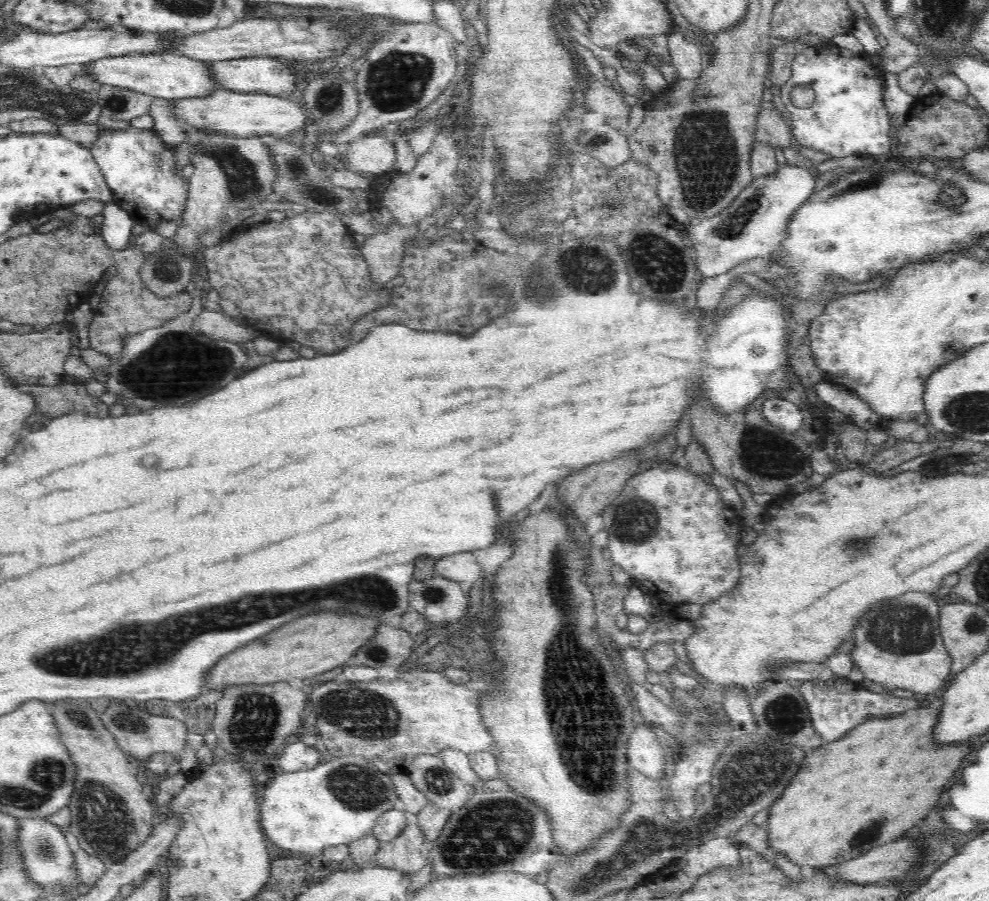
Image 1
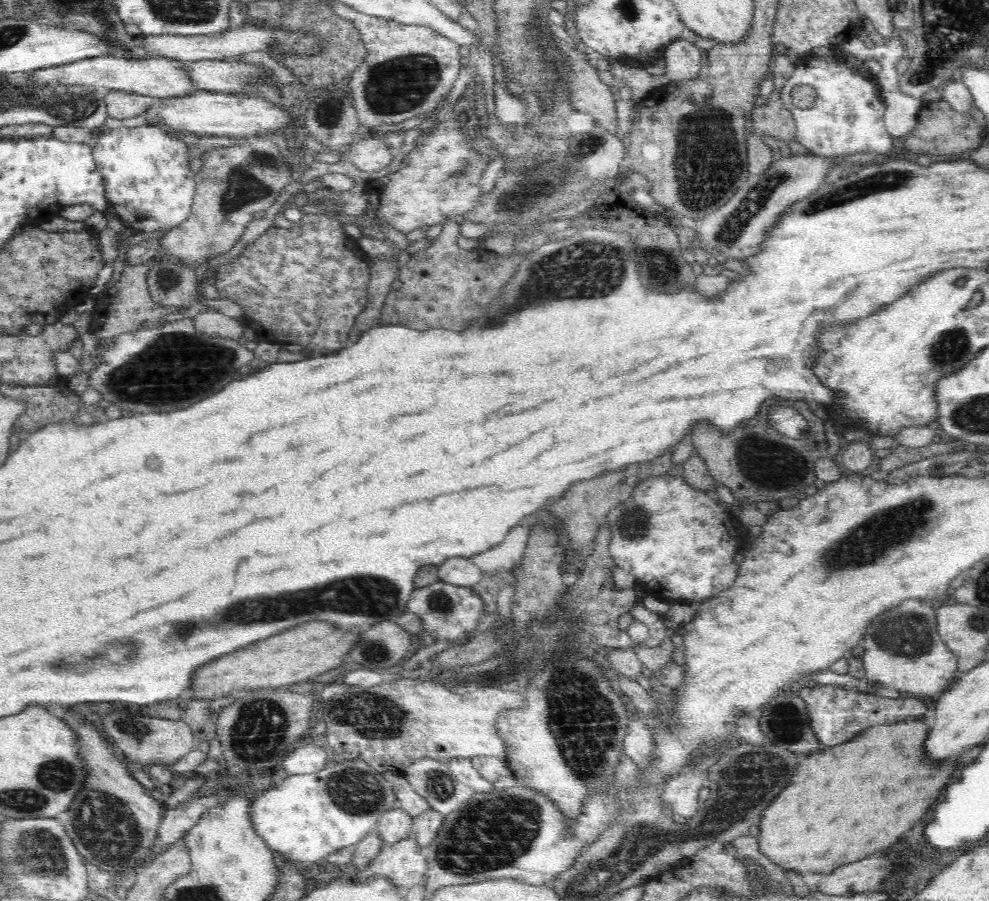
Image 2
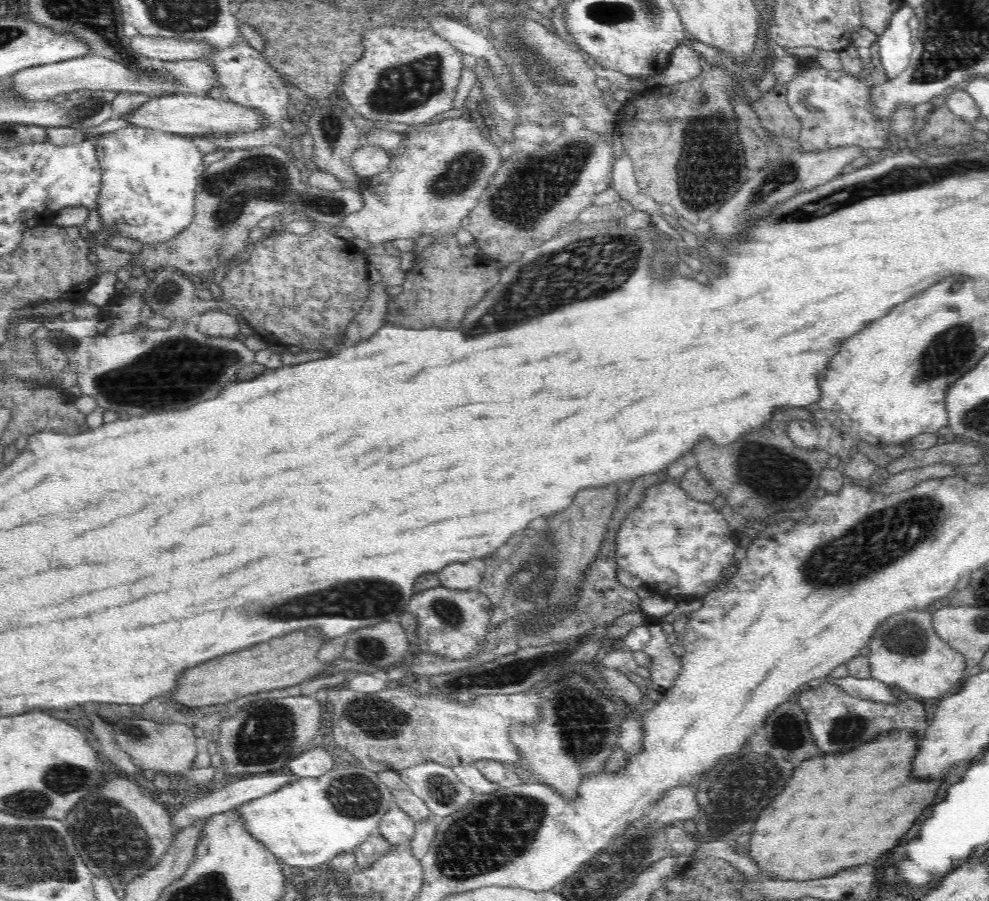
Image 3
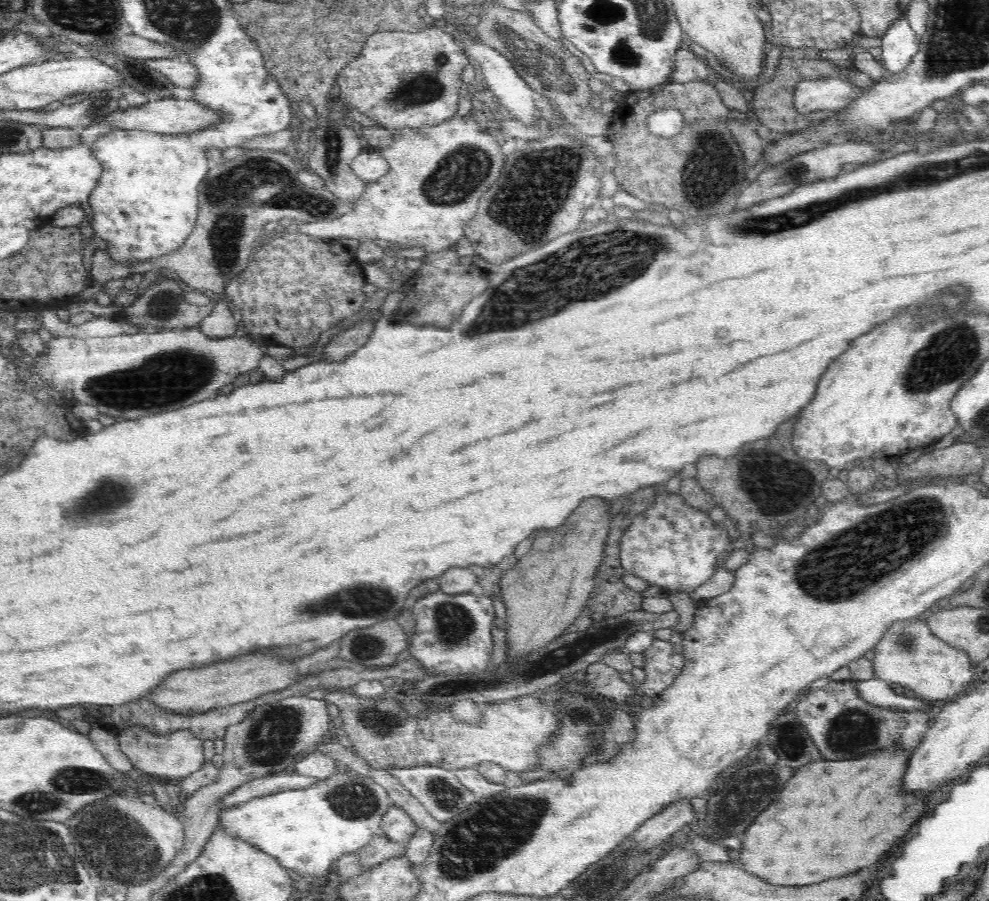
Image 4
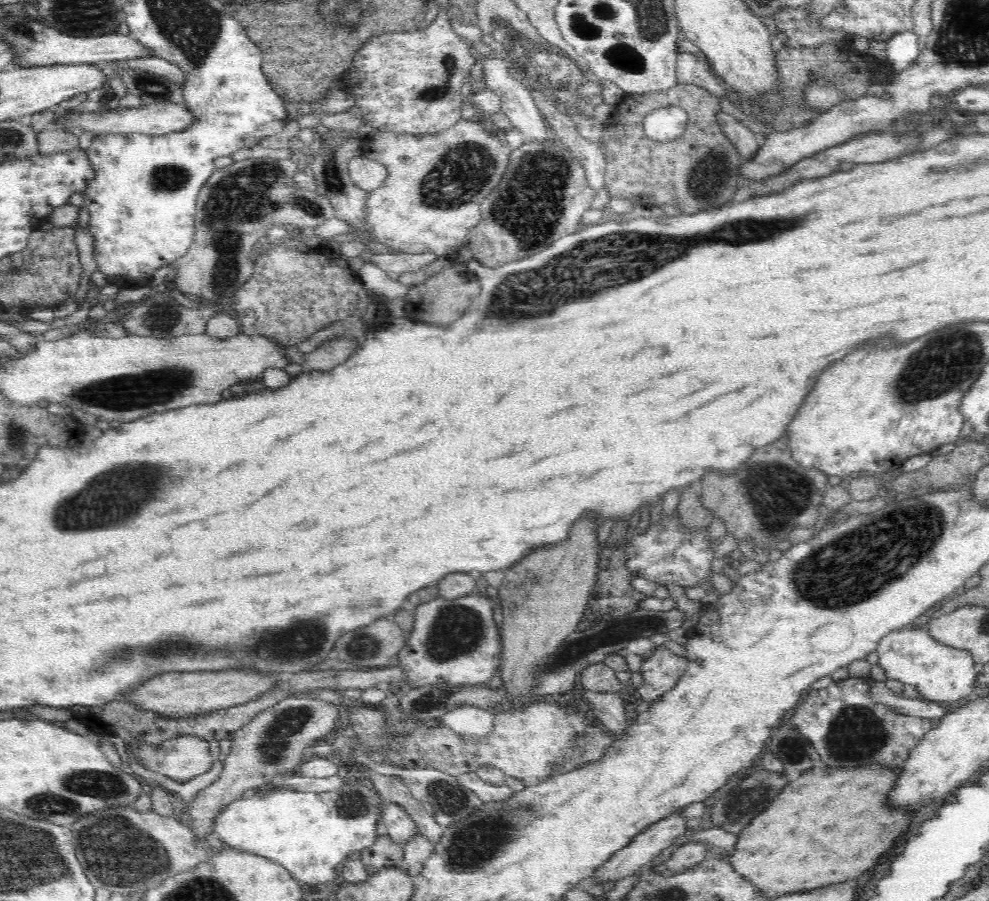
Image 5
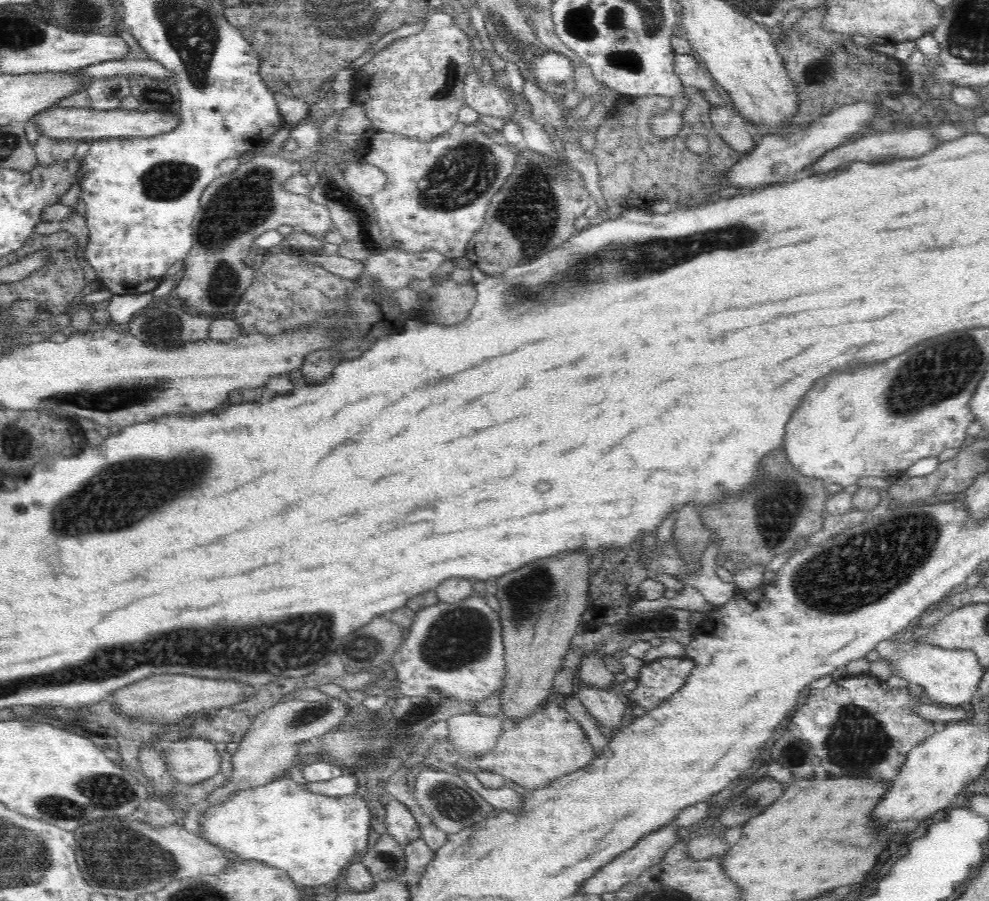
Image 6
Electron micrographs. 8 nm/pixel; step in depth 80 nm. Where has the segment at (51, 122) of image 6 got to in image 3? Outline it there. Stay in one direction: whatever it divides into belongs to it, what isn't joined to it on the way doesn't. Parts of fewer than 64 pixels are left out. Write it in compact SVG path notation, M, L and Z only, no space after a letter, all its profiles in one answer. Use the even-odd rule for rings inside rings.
M205 93L166 94L154 96L142 107L133 110L125 117L132 126L150 128L173 135L200 135L210 133L250 132L264 128L261 114L254 109L244 108L230 101L216 101Z

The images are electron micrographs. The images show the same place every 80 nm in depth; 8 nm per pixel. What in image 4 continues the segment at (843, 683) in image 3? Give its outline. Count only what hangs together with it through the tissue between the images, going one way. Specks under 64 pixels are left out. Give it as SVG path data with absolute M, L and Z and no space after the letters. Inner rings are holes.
M877 676L870 680L852 679L852 681L856 681L858 695L874 706L881 706L901 712L909 712L910 710L917 710L926 714L932 714L934 712L934 710L930 710L930 706L926 704L925 700L896 694L891 687L891 683Z

